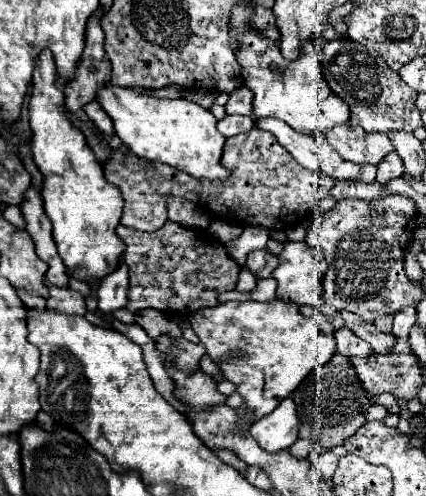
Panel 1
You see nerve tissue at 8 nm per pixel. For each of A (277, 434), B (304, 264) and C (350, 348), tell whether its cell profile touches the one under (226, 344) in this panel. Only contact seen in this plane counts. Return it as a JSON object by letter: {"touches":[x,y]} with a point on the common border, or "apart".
{"A":{"touches":[271,412]},"B":{"touches":[287,302]},"C":{"touches":[335,340]}}

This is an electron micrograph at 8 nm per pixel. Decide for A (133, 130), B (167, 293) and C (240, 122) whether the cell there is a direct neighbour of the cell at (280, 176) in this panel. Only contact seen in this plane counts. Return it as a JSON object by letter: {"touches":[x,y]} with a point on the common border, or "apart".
{"A":{"touches":[186,173]},"B":{"touches":[142,230]},"C":{"touches":[240,133]}}

